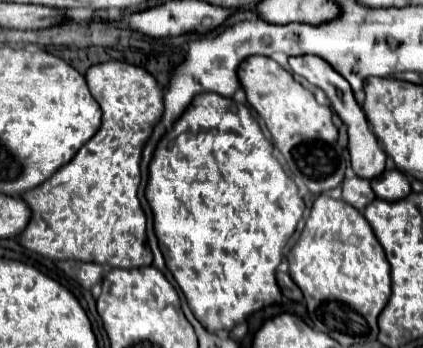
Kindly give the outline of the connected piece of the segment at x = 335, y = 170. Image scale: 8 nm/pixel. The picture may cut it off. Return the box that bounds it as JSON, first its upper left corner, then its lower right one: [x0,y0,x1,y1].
[237,57,345,203]

